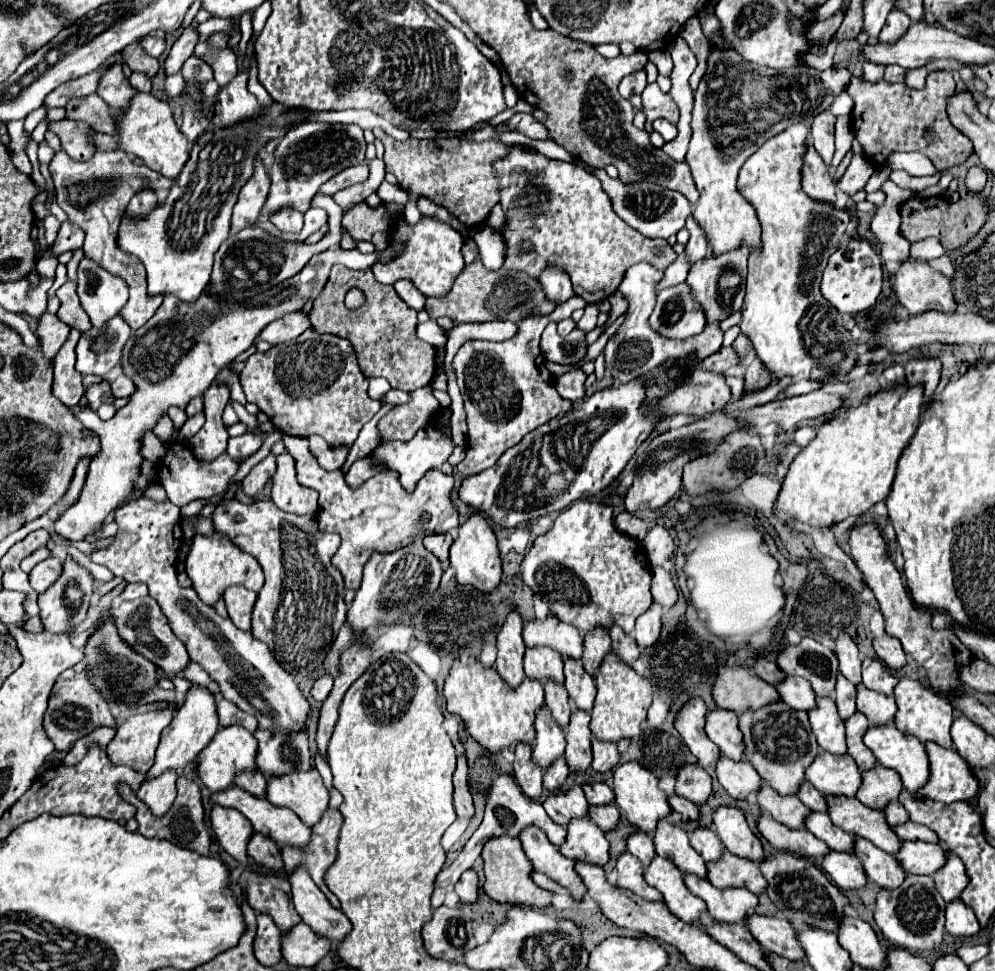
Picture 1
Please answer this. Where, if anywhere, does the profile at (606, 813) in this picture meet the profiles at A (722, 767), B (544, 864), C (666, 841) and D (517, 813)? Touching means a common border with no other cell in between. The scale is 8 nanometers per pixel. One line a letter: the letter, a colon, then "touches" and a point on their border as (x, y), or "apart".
A: apart
B: apart
C: apart
D: apart

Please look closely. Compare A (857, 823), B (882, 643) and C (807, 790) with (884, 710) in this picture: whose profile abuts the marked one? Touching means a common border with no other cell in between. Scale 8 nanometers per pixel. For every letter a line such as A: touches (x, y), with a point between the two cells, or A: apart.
A: apart
B: apart
C: apart

